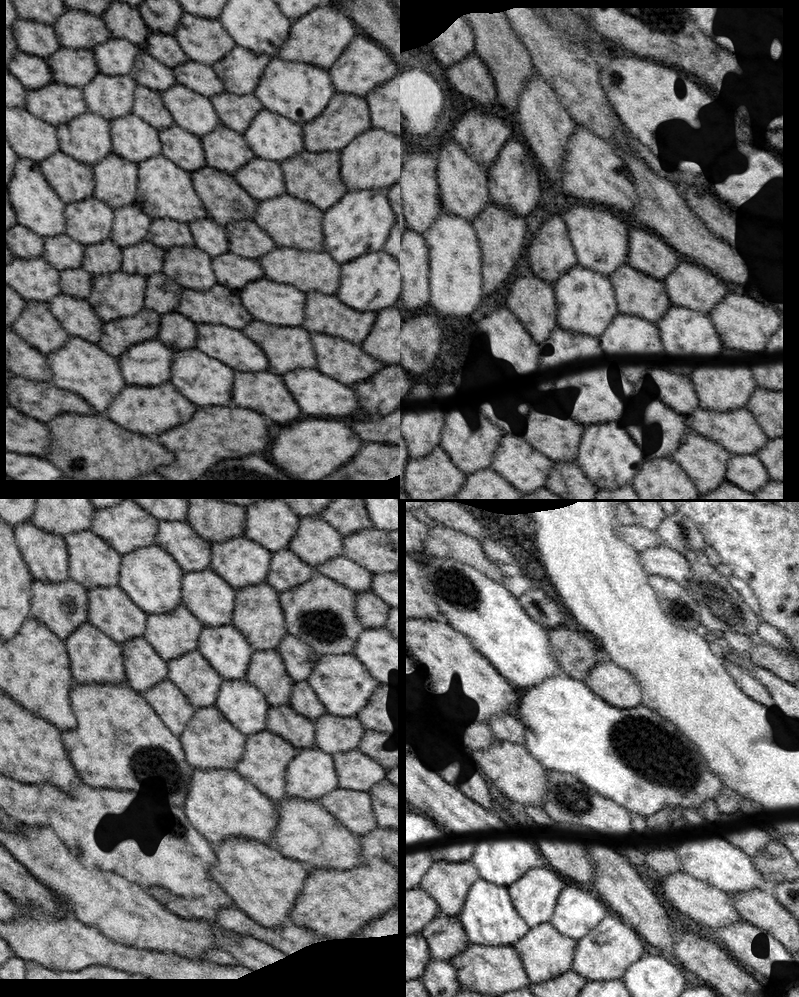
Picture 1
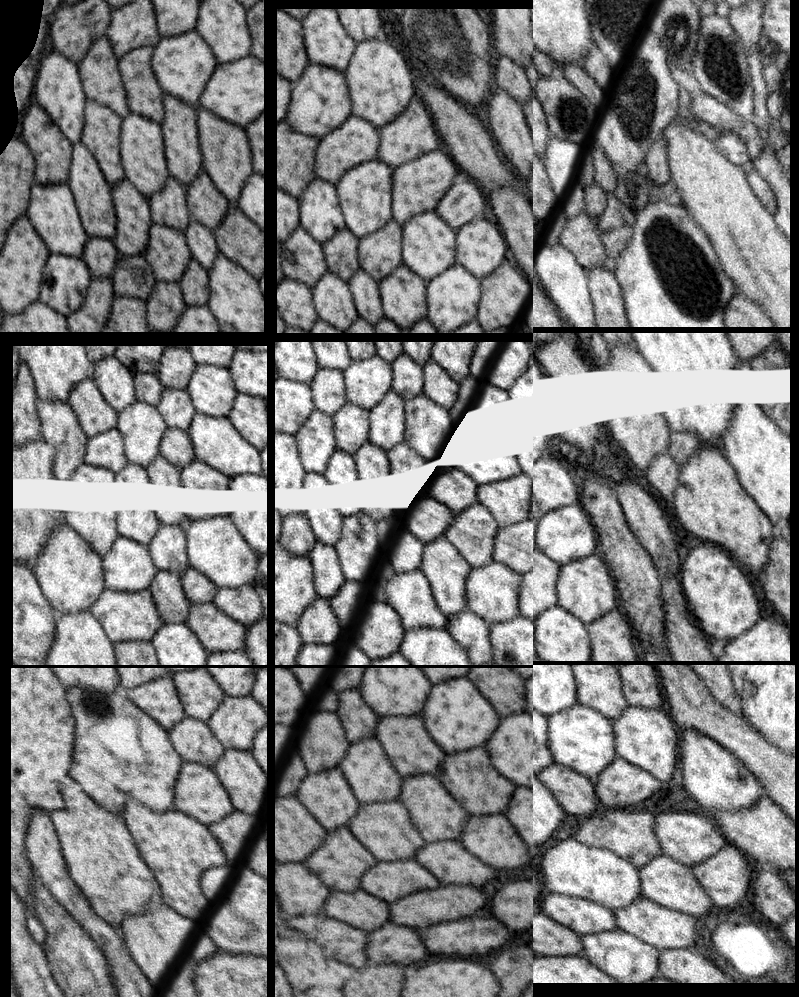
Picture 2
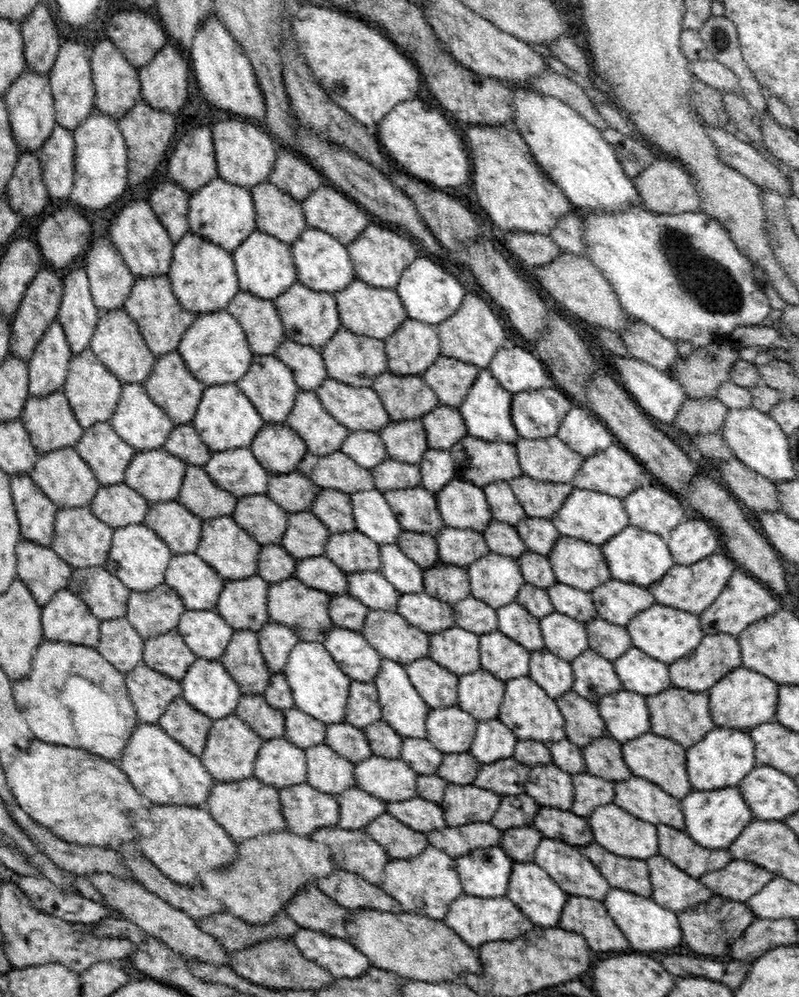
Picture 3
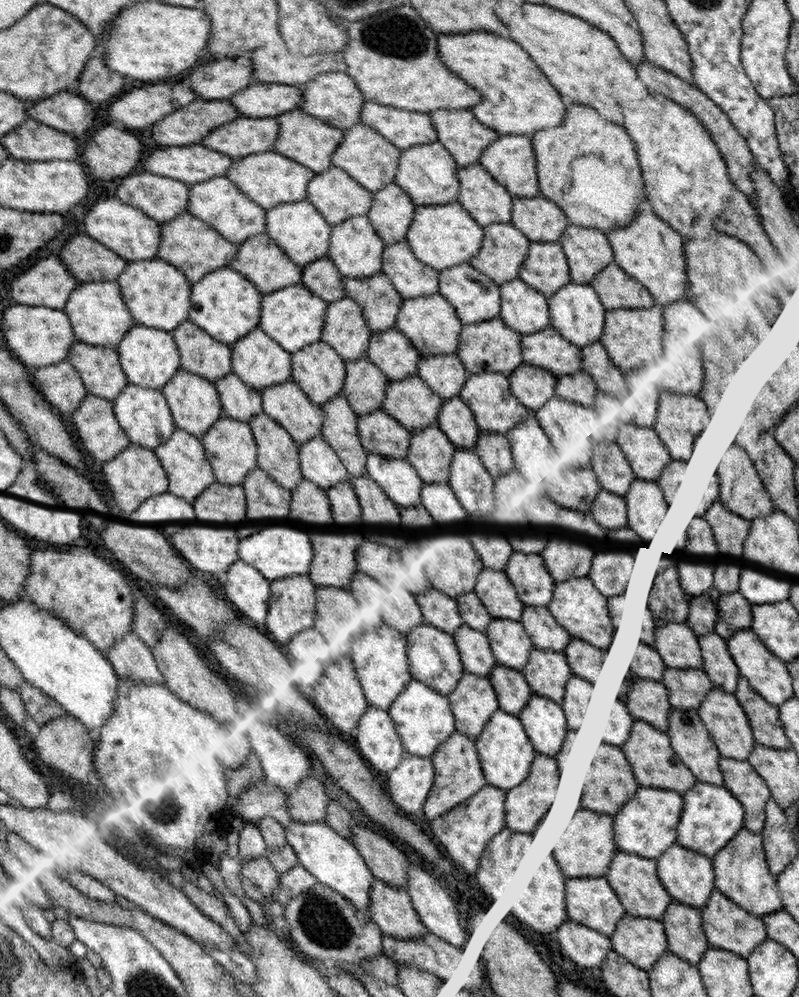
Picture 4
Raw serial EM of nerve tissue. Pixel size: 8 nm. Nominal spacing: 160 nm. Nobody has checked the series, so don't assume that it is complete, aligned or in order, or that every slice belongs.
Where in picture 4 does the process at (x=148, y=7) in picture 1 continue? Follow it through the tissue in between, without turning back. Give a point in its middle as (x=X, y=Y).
(x=401, y=612)

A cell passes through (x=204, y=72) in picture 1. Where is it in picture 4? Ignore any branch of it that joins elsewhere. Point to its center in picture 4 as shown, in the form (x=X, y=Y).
(x=477, y=656)

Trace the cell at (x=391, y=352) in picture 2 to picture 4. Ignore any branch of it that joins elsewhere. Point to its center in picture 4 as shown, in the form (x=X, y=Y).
(x=439, y=611)

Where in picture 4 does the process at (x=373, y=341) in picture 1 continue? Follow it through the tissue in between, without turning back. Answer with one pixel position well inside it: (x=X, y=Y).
(x=780, y=849)

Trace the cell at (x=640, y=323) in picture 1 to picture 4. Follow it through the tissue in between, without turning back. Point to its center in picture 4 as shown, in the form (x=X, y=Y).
(x=148, y=357)

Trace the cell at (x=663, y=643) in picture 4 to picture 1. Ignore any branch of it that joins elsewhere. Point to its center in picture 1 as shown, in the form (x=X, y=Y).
(x=191, y=268)

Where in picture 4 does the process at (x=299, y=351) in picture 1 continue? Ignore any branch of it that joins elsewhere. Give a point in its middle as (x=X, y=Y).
(x=764, y=721)

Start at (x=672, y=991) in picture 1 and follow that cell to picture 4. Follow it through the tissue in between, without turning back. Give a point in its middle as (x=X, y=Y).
(x=375, y=736)

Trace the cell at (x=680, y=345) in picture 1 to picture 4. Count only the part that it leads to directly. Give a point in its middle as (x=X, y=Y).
(x=145, y=417)

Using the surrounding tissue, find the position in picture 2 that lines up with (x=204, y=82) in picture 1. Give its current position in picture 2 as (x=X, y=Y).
(x=352, y=284)

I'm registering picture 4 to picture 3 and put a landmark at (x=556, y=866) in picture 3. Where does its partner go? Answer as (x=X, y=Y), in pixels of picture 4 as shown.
(x=770, y=658)

